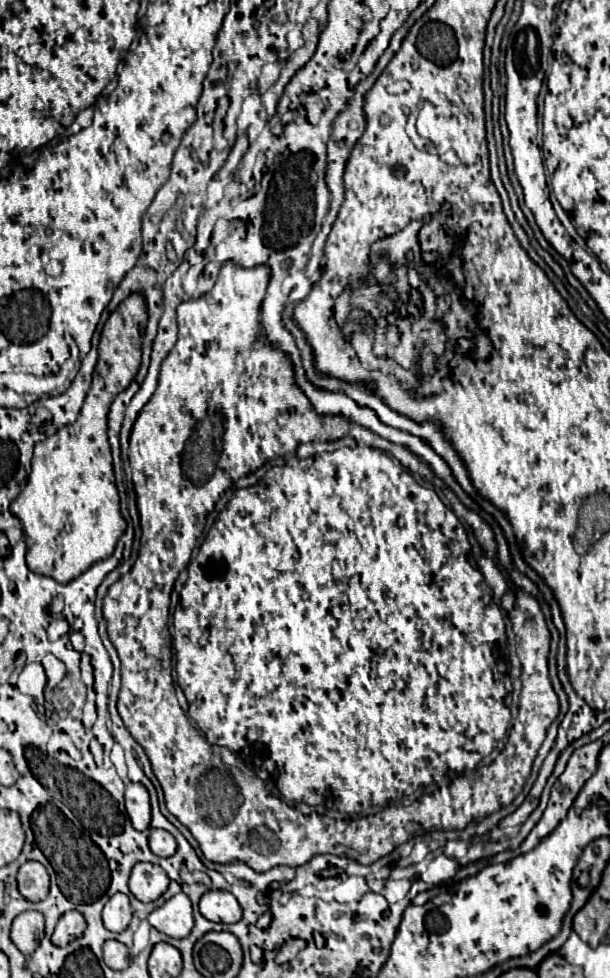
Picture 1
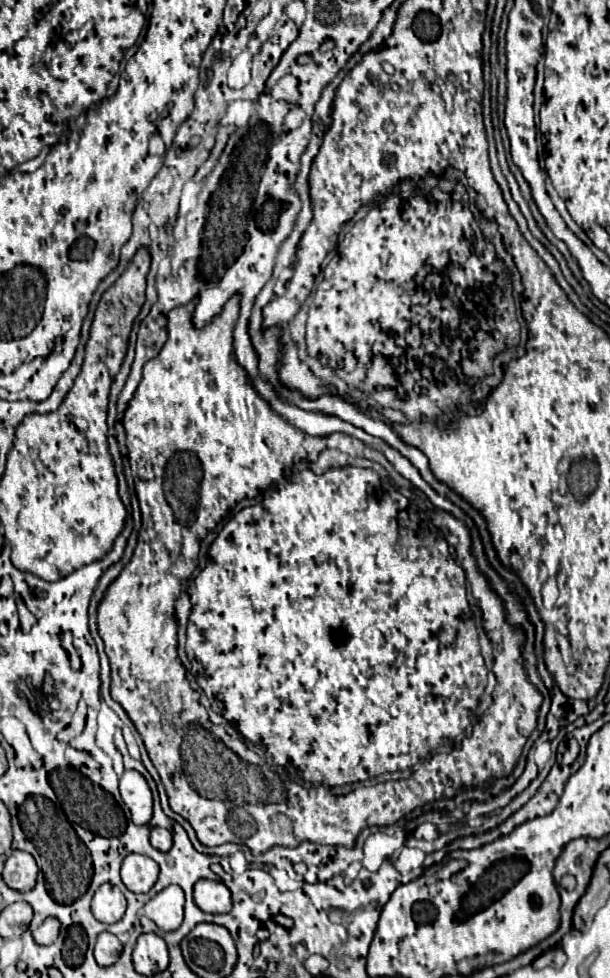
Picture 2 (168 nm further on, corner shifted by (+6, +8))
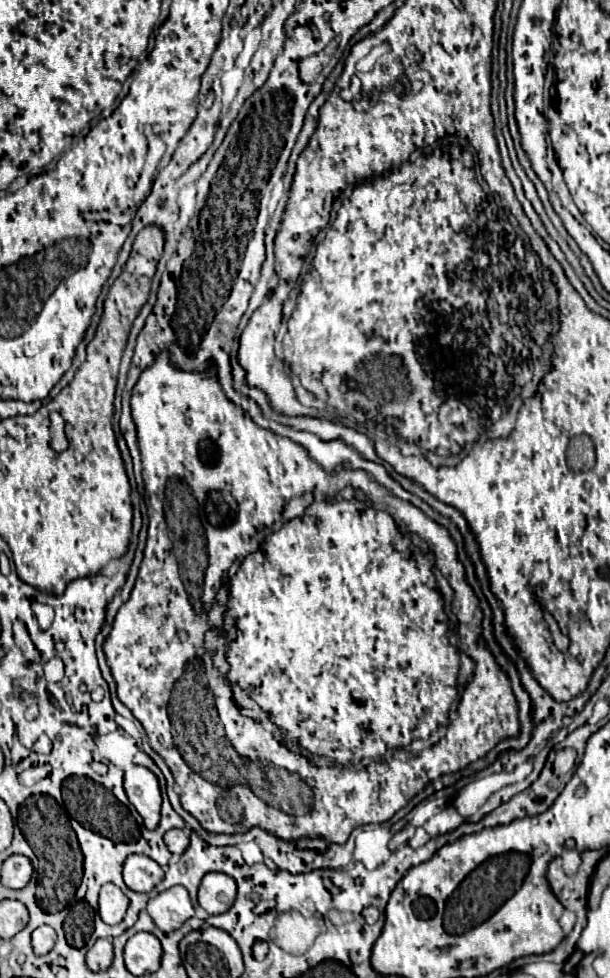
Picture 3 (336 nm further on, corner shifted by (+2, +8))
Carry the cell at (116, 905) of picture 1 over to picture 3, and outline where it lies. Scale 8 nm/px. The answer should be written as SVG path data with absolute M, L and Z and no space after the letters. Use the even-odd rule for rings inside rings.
M104 884L100 890L100 916L106 924L120 924L128 908L128 898L114 884Z

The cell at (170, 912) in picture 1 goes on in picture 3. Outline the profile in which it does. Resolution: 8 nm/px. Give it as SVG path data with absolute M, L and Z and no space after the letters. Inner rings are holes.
M172 886L148 902L148 914L162 932L172 932L194 916L194 906L184 886Z

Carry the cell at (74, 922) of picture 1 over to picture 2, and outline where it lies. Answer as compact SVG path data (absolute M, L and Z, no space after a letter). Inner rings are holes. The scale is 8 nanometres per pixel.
M48 918L38 930L34 930L34 940L39 945L49 945L60 935L61 924L56 918Z

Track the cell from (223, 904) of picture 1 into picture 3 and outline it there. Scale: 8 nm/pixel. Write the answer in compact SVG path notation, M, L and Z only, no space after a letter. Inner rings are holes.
M208 872L198 890L198 902L208 914L226 912L236 898L236 882L222 872Z

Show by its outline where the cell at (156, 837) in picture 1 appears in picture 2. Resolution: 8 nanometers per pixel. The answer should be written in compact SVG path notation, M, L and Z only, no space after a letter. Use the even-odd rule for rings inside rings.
M154 826L152 832L150 832L150 842L152 842L152 846L158 848L160 852L166 852L166 850L170 850L170 846L172 846L172 834L170 834L166 828Z

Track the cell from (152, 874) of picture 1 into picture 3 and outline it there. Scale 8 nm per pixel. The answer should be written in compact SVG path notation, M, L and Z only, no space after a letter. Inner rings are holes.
M132 854L124 862L124 882L134 892L150 892L162 876L162 868L148 856Z

